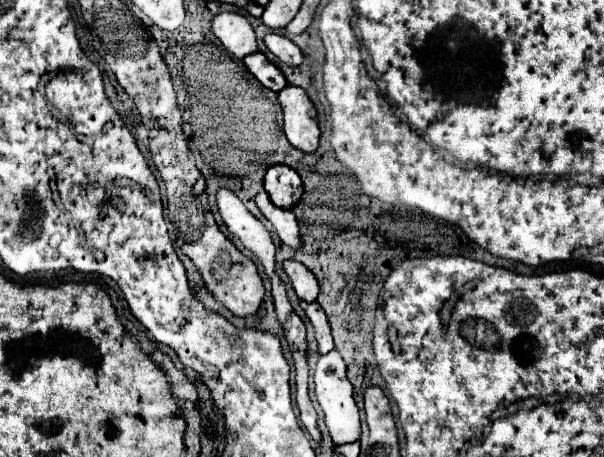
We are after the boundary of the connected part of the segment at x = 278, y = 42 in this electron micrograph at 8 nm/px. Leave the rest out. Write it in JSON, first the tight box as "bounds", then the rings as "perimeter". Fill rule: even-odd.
{"bounds":[264,32,302,66],"perimeter":[[[270,32],[264,36],[264,44],[268,46],[268,50],[284,64],[288,66],[298,66],[302,64],[302,52],[300,48],[288,40],[284,34],[278,34],[278,32]]]}

